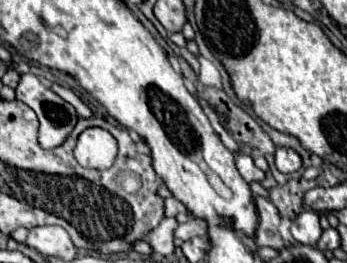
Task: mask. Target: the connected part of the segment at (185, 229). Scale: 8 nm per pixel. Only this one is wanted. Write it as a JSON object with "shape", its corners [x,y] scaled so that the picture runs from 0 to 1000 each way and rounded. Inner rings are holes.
{"shape":[[[559,829],[536,852],[519,852],[501,890],[507,890],[507,905],[524,905],[524,913],[542,913],[559,897],[599,897],[599,859],[588,859],[582,829]]]}

